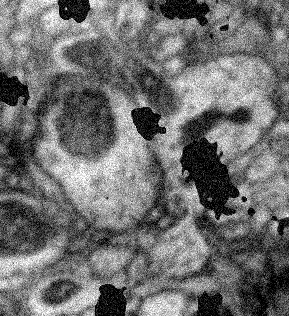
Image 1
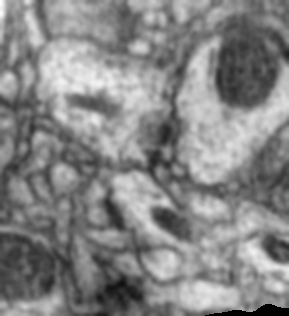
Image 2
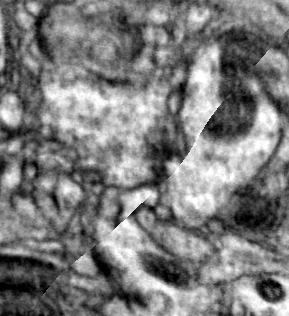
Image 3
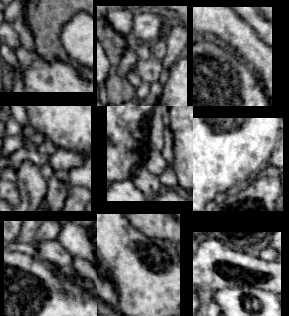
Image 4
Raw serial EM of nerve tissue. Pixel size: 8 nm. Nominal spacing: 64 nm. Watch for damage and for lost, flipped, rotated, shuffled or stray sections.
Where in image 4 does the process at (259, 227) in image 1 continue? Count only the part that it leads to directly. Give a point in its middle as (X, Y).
(5, 189)

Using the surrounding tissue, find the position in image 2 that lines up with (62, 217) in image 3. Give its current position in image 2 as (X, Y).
(53, 195)

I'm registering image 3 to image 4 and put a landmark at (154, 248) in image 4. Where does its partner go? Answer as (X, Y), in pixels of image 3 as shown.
(178, 264)

